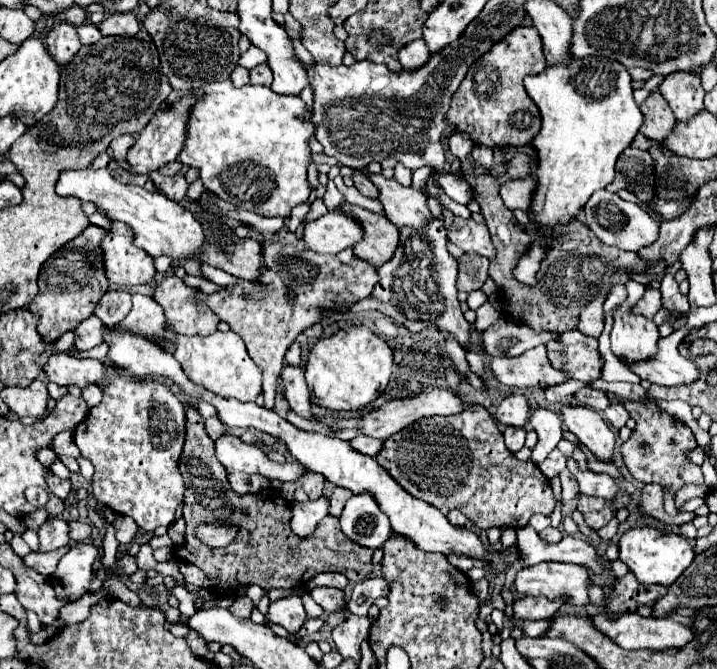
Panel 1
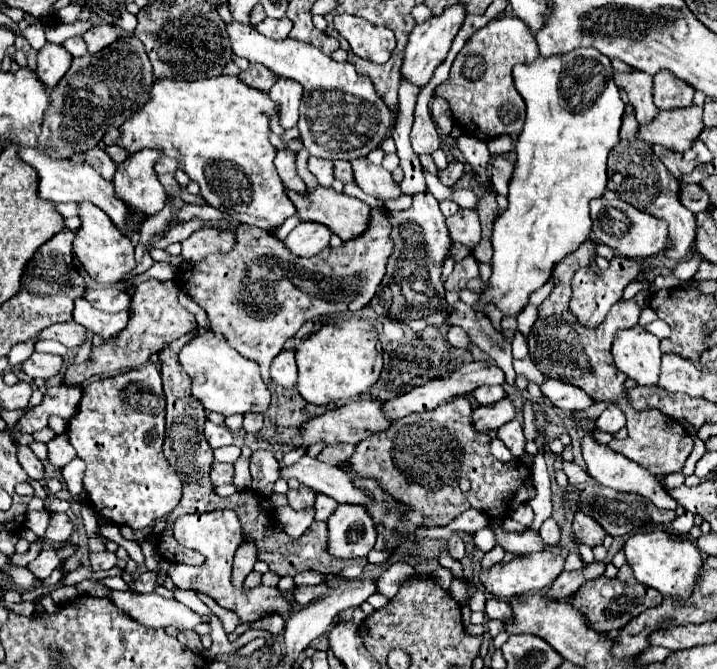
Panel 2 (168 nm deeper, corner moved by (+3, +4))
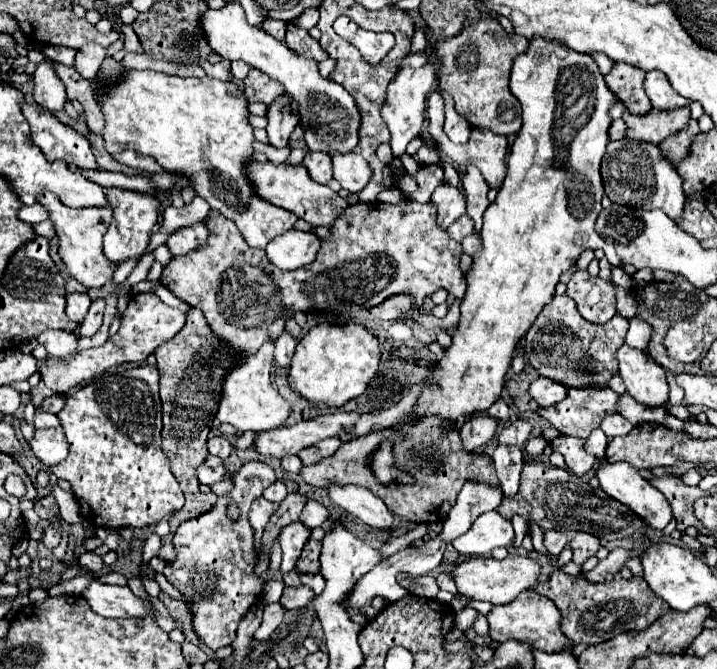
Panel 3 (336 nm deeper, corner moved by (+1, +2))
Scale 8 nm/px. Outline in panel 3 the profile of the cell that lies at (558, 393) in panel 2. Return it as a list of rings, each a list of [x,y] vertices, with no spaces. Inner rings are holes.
[[[538,377],[532,385],[530,385],[530,395],[536,399],[536,403],[540,407],[552,407],[556,403],[560,403],[562,399],[566,399],[568,395],[568,387],[552,381],[552,379],[544,379]]]

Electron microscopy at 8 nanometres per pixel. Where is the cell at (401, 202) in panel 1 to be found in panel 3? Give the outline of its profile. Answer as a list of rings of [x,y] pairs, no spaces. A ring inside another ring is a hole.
[[[356,153],[332,155],[332,163],[334,163],[334,179],[340,181],[340,185],[352,193],[362,191],[372,179],[372,169],[368,161]]]

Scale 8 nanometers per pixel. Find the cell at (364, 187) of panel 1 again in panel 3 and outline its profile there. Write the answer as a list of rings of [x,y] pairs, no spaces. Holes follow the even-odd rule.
[[[310,153],[304,157],[304,165],[320,183],[328,183],[332,179],[332,161],[328,153]]]

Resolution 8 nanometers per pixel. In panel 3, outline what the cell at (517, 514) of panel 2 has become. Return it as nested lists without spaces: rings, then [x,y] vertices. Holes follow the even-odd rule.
[[[512,517],[512,526],[515,534],[512,547],[518,548],[522,545],[524,535],[526,535],[526,519],[524,517]]]

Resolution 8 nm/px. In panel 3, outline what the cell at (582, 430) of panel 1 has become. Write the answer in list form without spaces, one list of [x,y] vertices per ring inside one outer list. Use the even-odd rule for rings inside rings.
[[[604,461],[598,469],[596,469],[596,479],[600,481],[600,487],[606,495],[618,499],[620,503],[626,503],[636,515],[640,515],[650,527],[654,529],[664,529],[670,521],[672,521],[672,509],[670,509],[670,503],[664,499],[664,495],[652,487],[652,483],[648,479],[644,479],[640,475],[640,471],[626,463],[626,461],[618,461],[618,463],[608,463]]]

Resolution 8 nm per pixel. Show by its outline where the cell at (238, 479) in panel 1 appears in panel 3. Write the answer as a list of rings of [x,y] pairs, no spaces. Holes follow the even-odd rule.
[[[200,465],[198,467],[198,479],[202,485],[214,485],[218,481],[222,481],[226,477],[226,469],[224,465],[218,467],[208,467],[208,465]]]

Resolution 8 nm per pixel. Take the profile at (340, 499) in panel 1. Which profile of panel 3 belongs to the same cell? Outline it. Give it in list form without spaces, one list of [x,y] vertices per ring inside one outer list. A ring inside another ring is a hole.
[[[308,499],[306,507],[304,507],[302,515],[300,515],[300,521],[302,521],[306,527],[314,529],[314,527],[326,525],[328,519],[330,519],[330,511],[328,511],[322,503],[318,503],[316,499]]]

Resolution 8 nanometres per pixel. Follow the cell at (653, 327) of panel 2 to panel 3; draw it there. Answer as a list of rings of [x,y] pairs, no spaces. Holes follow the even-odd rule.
[[[640,317],[630,319],[630,329],[628,329],[628,335],[626,335],[626,343],[630,347],[646,349],[650,337],[652,337],[652,325],[650,323],[642,321]]]

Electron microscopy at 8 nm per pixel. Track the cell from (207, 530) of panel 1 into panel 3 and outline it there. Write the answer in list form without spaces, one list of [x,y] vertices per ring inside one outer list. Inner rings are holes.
[[[248,461],[234,473],[234,489],[230,495],[220,497],[218,505],[210,509],[208,513],[184,521],[176,533],[174,533],[174,547],[178,551],[176,559],[166,565],[164,575],[166,579],[182,591],[194,605],[194,629],[198,637],[212,649],[226,647],[236,637],[236,627],[240,619],[260,603],[264,579],[254,575],[254,563],[256,563],[256,551],[252,541],[252,527],[248,523],[248,511],[252,505],[252,499],[246,499],[244,495],[258,495],[262,497],[264,489],[270,487],[276,481],[276,473],[270,465],[262,461]],[[228,503],[234,503],[240,507],[240,517],[232,521],[226,511]]]

